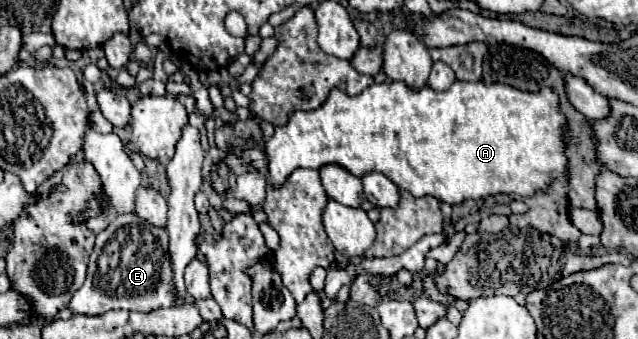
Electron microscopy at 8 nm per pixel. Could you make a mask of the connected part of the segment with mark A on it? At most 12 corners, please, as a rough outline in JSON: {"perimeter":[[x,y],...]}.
{"perimeter":[[372,83],[294,111],[268,183],[380,171],[456,205],[566,177],[552,87]]}

